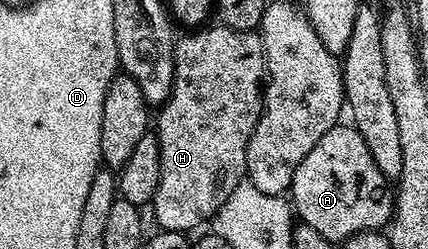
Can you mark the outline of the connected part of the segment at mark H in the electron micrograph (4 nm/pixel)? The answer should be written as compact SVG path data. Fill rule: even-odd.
M221 25L207 26L207 31L199 30L197 33L186 33L186 35L177 40L174 44L174 88L170 90L170 95L165 103L161 104L159 115L156 115L156 134L158 144L160 145L160 185L154 194L152 210L154 210L154 219L157 225L164 231L181 231L190 233L193 227L198 227L202 222L213 220L213 217L232 197L232 189L236 185L244 182L246 173L246 150L248 141L254 132L254 126L258 124L258 116L262 114L262 93L264 90L264 72L266 69L266 51L262 47L262 37L258 31L233 31Z

